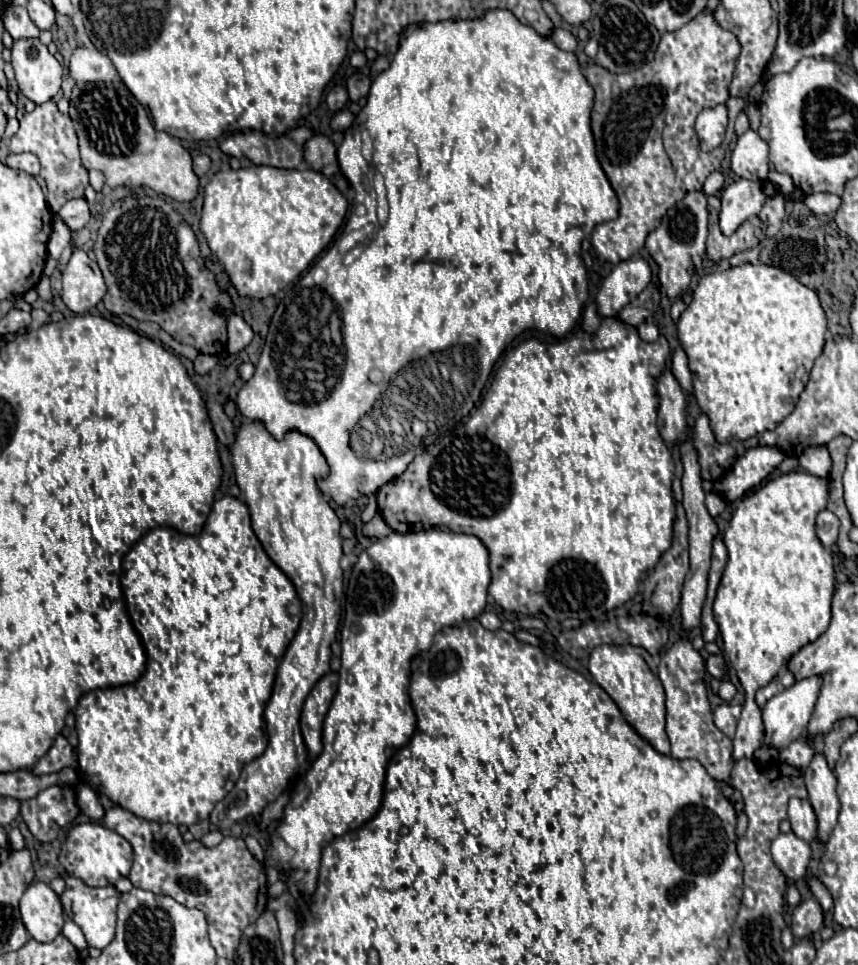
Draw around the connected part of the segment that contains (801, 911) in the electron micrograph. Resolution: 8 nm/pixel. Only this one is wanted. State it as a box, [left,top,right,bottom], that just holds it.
[791,898,823,938]

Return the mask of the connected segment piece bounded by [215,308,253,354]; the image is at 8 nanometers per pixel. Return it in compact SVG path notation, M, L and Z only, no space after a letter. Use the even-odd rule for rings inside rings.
M215 308L217 314L225 316L227 318L227 334L229 334L229 340L227 340L227 350L229 354L237 354L241 352L253 338L253 330L251 326L239 316L239 314L233 314L231 310L221 310L221 308Z

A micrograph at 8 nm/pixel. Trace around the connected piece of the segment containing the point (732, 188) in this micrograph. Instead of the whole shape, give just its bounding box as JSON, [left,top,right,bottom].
[719,180,767,234]

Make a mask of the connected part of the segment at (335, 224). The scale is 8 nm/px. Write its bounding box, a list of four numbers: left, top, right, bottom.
[199,166,349,300]

